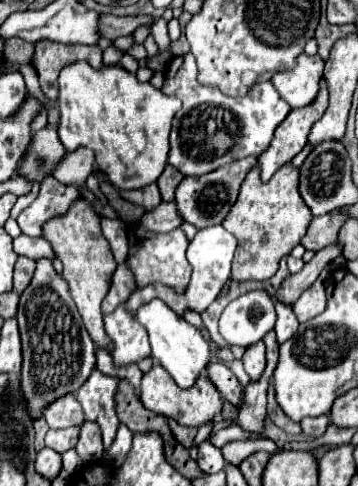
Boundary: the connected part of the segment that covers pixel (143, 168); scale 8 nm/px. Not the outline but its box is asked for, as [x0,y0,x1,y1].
[59,62,181,190]

